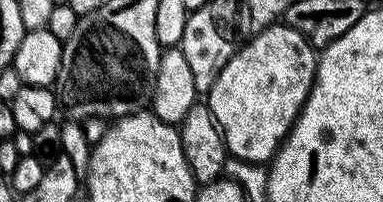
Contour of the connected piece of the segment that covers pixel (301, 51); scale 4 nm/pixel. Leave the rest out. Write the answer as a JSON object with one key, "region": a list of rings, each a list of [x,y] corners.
{"region":[[[272,24],[240,46],[205,94],[230,157],[270,163],[303,111],[315,83],[316,65],[316,47],[286,24]]]}

